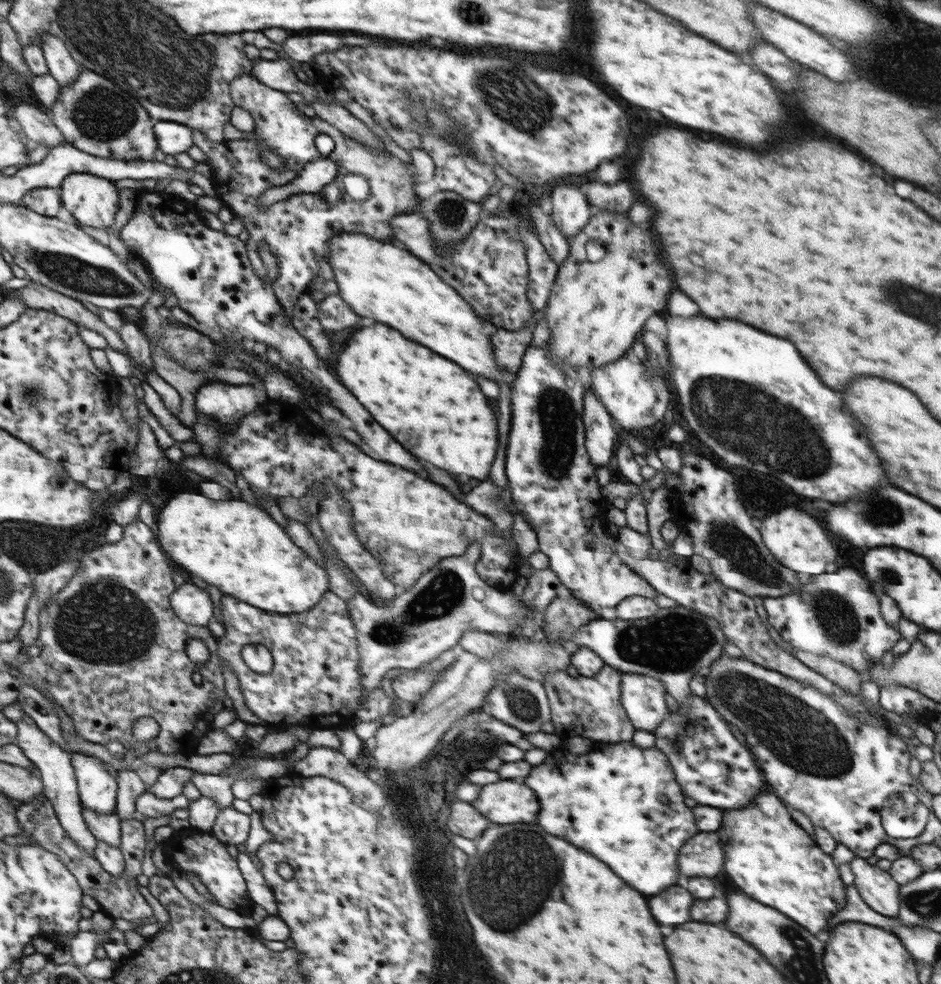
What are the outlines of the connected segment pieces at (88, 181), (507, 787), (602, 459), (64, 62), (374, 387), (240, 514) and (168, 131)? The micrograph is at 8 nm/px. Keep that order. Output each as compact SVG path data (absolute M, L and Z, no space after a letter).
M74 173L61 188L71 219L81 226L106 230L116 224L120 192L113 180L92 173Z
M514 780L482 786L480 798L472 804L491 824L537 823L540 812L534 790Z
M588 388L584 396L584 424L587 425L588 456L597 466L607 466L614 452L618 421L612 419L609 409Z
M46 33L44 35L44 48L47 62L51 68L51 74L61 86L68 86L82 75L83 64L74 57L68 41Z
M384 324L362 328L338 362L342 382L408 452L452 474L486 480L498 454L498 420L478 382L456 362L430 352Z
M184 492L160 516L164 550L184 568L250 604L292 614L318 607L332 588L331 575L316 558L304 552L266 510L244 500L212 500Z
M156 121L155 132L165 154L184 154L194 146L194 129L180 121Z

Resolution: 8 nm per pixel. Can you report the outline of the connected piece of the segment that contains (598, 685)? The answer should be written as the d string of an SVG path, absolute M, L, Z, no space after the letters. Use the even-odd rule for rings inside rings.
M604 665L594 676L572 677L566 671L550 674L543 684L551 700L552 721L558 737L582 736L594 742L619 743L630 741L635 725L627 716L622 703L622 674L611 666Z

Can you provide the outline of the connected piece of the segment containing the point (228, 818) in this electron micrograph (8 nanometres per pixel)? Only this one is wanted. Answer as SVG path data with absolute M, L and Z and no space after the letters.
M234 807L222 809L213 832L224 843L244 845L252 832L252 816Z

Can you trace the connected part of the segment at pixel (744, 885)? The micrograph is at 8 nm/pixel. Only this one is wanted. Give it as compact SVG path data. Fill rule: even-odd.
M772 794L760 796L760 804L752 804L752 808L724 812L724 822L718 832L724 832L724 840L728 840L728 874L744 894L768 904L770 908L776 908L778 912L784 912L784 916L792 916L792 920L800 920L804 928L818 934L826 930L828 920L846 906L846 886L840 880L840 872L832 864L832 858L828 853L816 856L816 852L821 850L818 842L805 828L796 824L794 816L790 816L791 812L778 798Z

